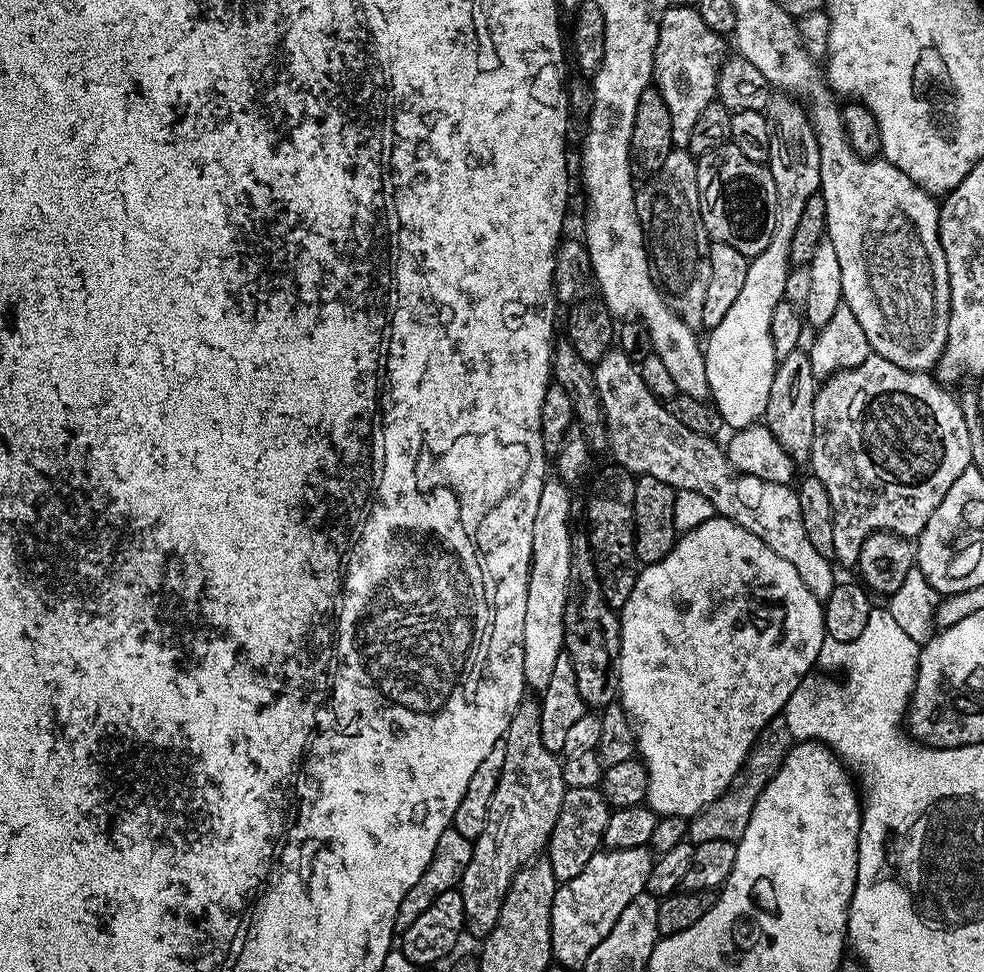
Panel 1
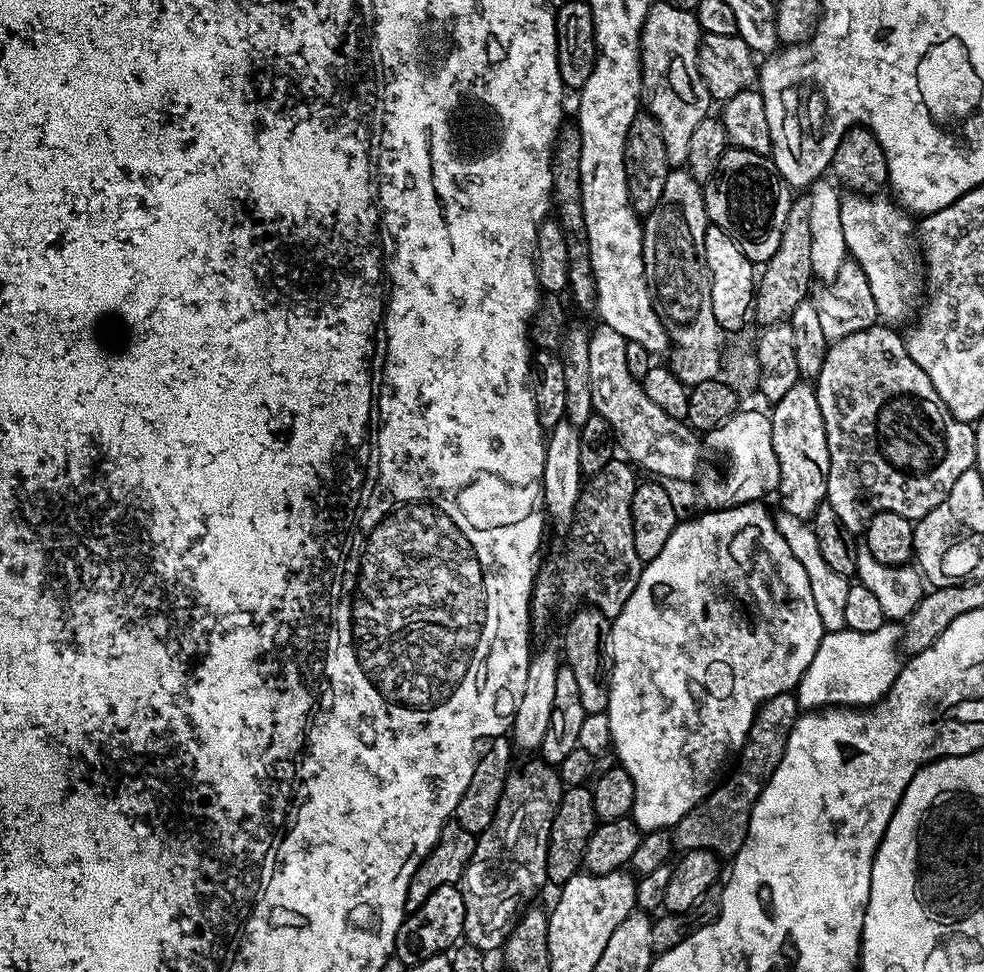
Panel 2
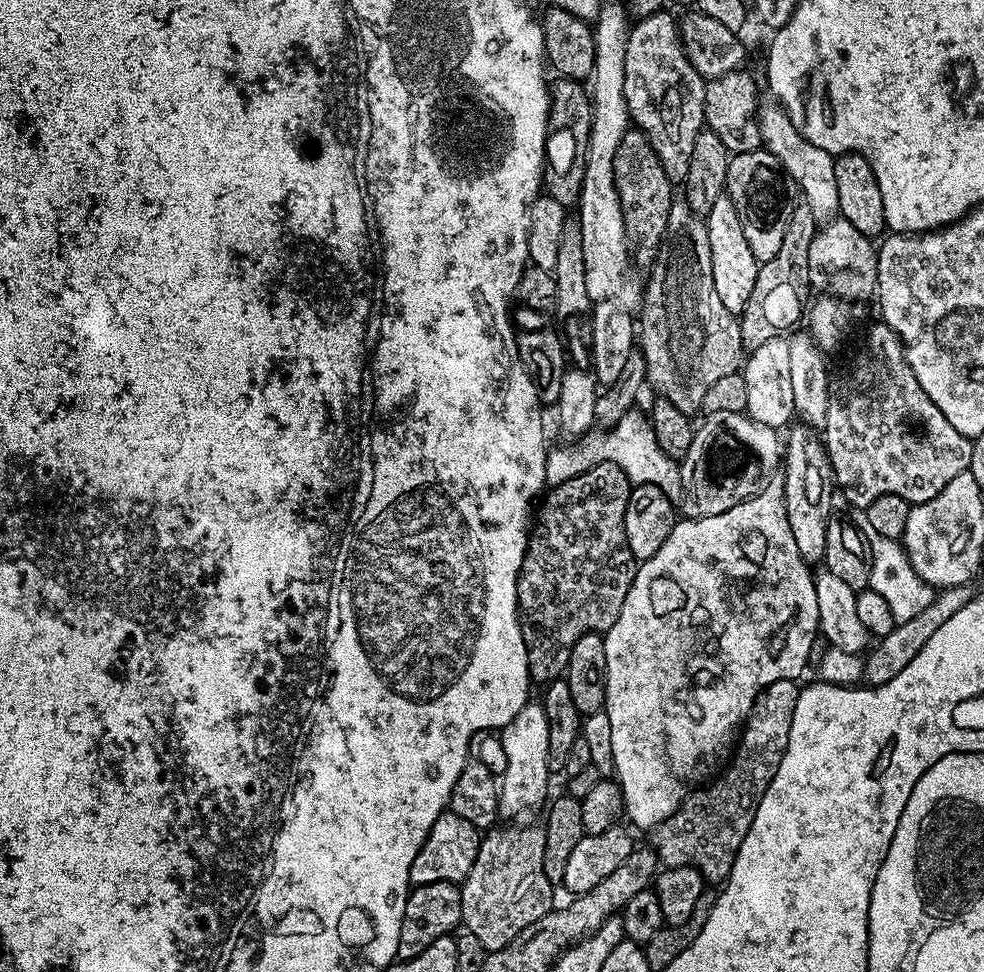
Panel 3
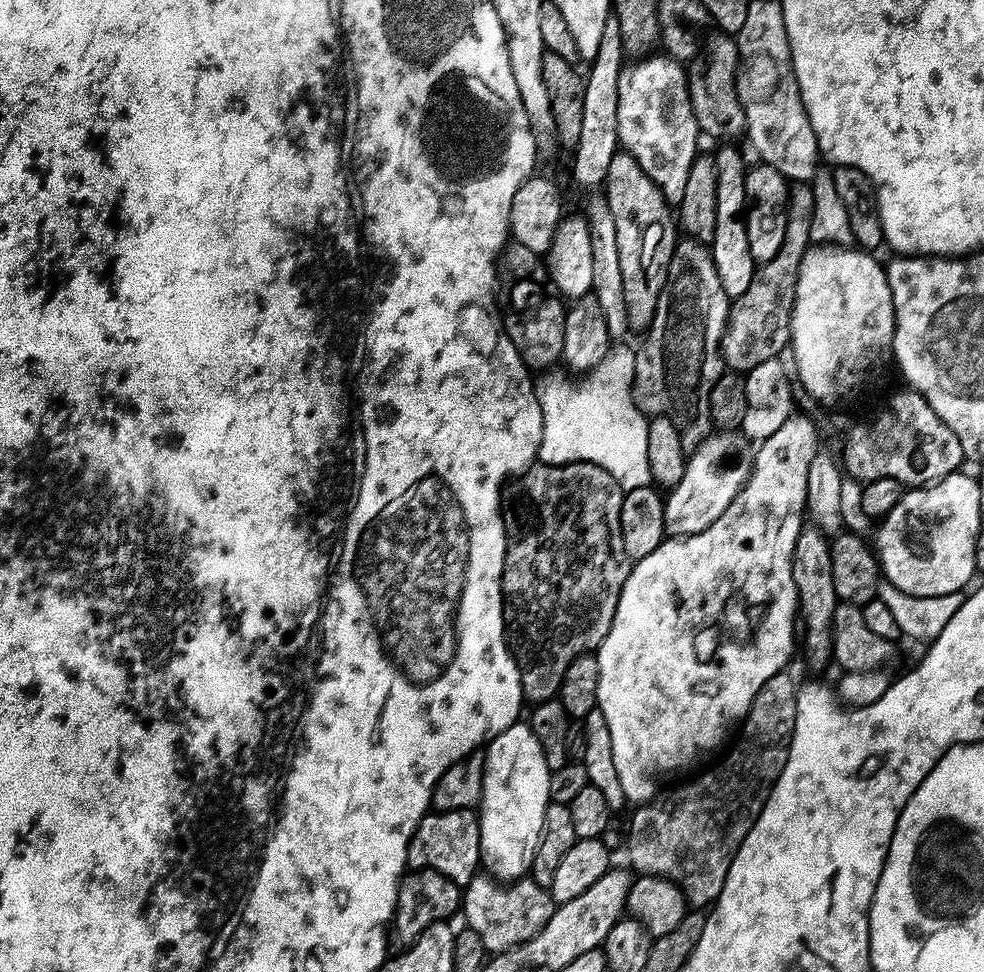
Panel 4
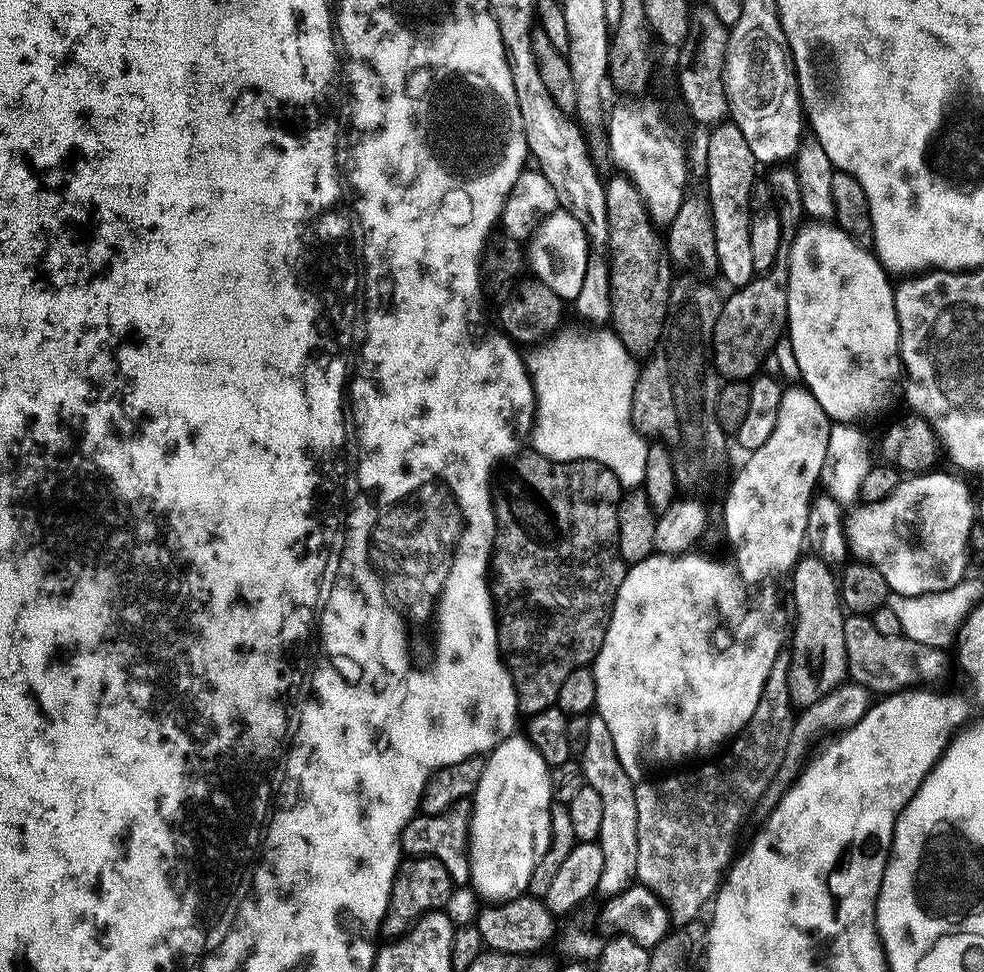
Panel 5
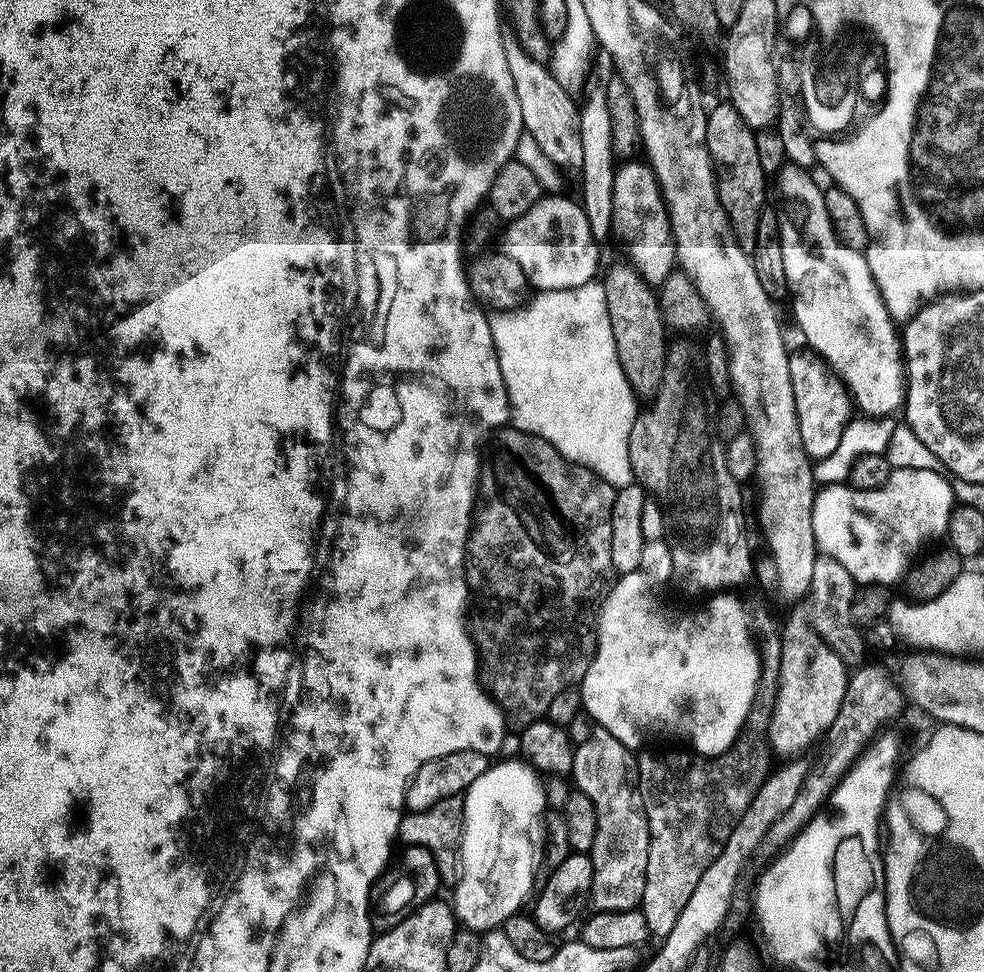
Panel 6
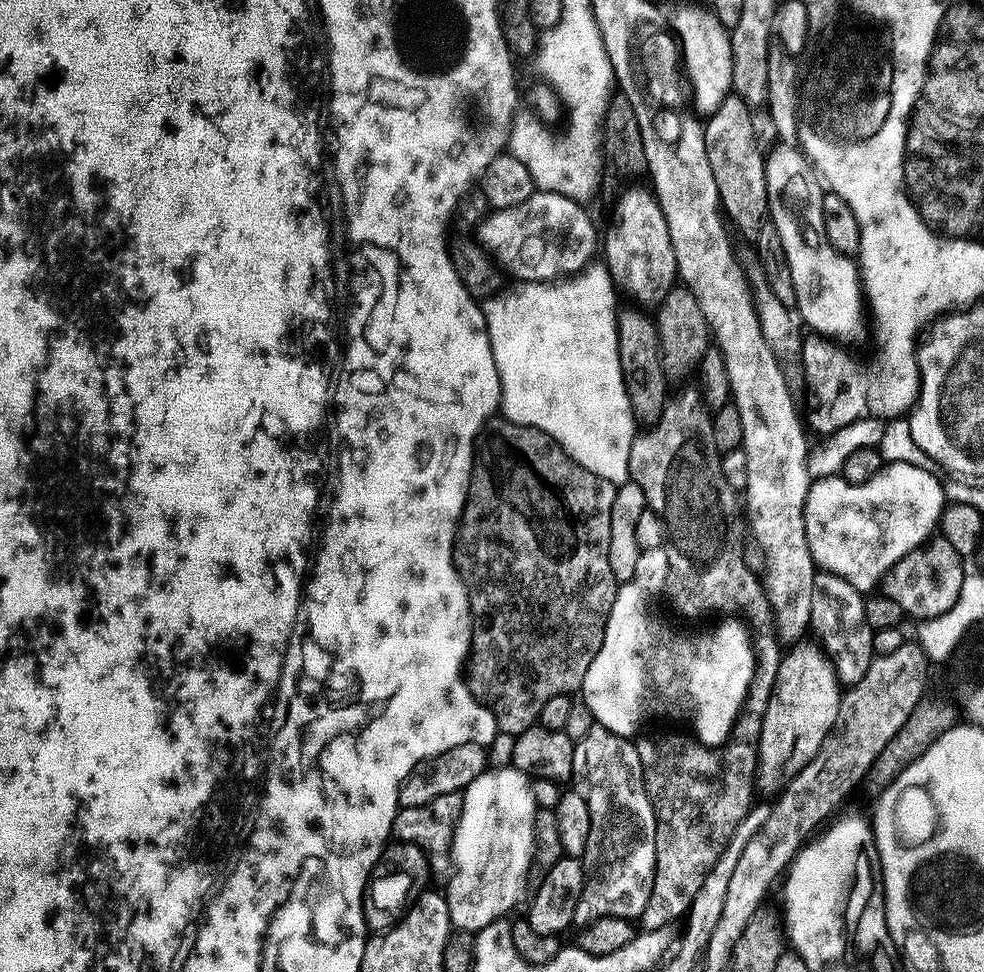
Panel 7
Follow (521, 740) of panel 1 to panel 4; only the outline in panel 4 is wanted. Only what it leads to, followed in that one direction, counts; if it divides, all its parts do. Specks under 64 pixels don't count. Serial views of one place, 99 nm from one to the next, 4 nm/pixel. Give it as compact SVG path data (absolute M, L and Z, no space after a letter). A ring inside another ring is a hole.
M530 878L511 882L487 879L484 881L481 879L475 886L467 889L466 907L463 909L462 916L468 919L465 920L467 927L472 928L474 934L478 934L478 938L482 938L489 953L504 952L508 948L534 938L534 934L538 934L538 930L542 930L542 926L550 922L558 905L553 900L549 889L538 886L538 882Z

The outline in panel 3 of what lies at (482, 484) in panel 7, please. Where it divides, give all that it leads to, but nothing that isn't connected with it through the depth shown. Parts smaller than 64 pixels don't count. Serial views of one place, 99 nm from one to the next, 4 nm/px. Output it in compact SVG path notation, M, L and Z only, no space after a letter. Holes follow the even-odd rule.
M596 464L580 475L555 485L552 493L549 491L543 497L545 500L540 513L539 508L535 513L524 549L514 603L520 618L522 638L526 642L528 675L540 686L547 686L567 673L568 655L582 634L606 633L614 622L618 622L618 614L622 614L622 602L626 602L626 594L638 567L637 560L630 554L624 525L626 502L632 490L633 485L628 483L626 474L618 466Z

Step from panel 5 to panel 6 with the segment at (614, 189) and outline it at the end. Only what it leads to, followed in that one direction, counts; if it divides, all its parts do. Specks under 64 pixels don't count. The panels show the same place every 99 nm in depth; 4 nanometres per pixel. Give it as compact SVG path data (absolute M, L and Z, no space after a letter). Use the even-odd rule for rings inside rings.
M631 263L612 264L602 277L606 294L606 310L610 314L610 330L614 330L614 346L622 374L637 397L649 397L658 388L661 379L663 350L666 348L666 321L660 310L660 301L653 285Z

